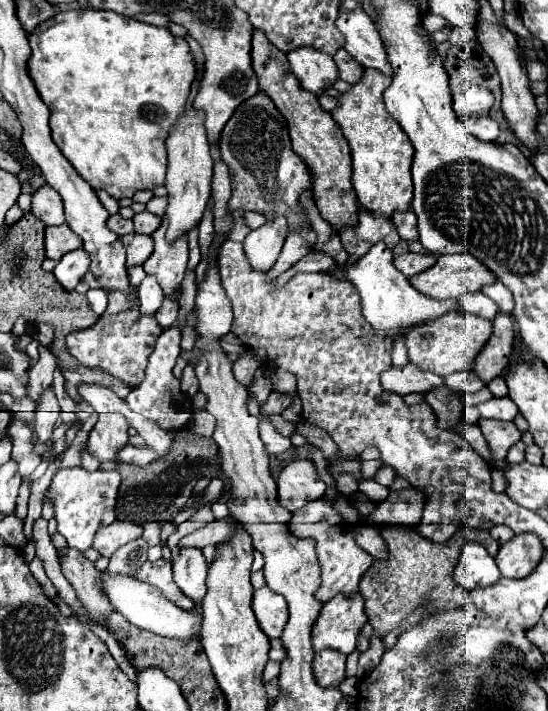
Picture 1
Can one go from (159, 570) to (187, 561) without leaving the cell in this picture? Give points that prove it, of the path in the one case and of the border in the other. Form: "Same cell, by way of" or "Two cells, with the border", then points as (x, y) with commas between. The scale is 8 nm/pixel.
Two cells, with the border (172, 563), (173, 580), (176, 582), (176, 585), (185, 596), (188, 596), (197, 604)

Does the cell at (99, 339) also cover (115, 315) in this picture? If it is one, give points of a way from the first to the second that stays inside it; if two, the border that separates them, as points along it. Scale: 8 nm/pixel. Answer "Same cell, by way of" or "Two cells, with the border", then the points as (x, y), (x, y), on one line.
Same cell, by way of (108, 327)

